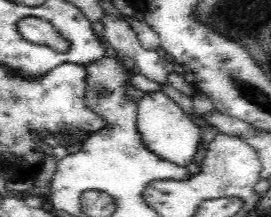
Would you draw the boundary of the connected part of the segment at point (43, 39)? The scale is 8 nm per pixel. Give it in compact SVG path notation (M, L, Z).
M24 17L18 23L19 35L28 41L37 45L45 45L53 48L59 53L65 53L70 47L70 43L65 41L52 23L43 21L38 17Z

